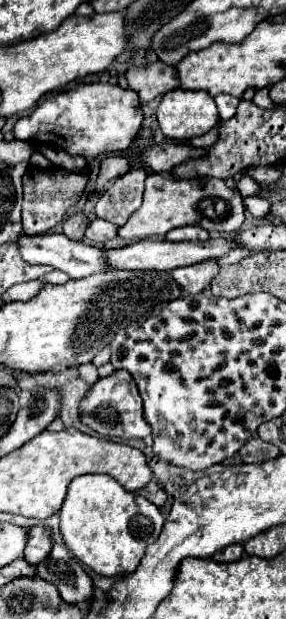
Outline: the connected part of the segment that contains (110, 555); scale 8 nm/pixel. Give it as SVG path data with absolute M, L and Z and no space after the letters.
M111 475L75 477L69 483L59 517L67 549L95 573L105 577L133 573L145 555L145 547L159 537L165 521L159 507L143 495L123 489Z

